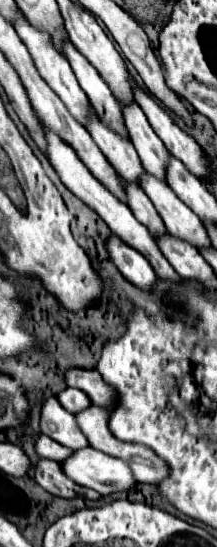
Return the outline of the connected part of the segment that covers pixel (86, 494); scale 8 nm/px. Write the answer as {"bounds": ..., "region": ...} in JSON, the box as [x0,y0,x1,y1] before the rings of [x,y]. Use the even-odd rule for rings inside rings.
{"bounds":[35,458,101,500],"region":[[[41,458],[35,466],[35,480],[41,488],[45,488],[47,492],[61,496],[61,498],[75,498],[75,496],[83,496],[87,500],[101,498],[101,494],[97,494],[95,490],[79,486],[73,480],[69,480],[67,476],[63,476],[59,462],[55,462],[55,460]]]}

